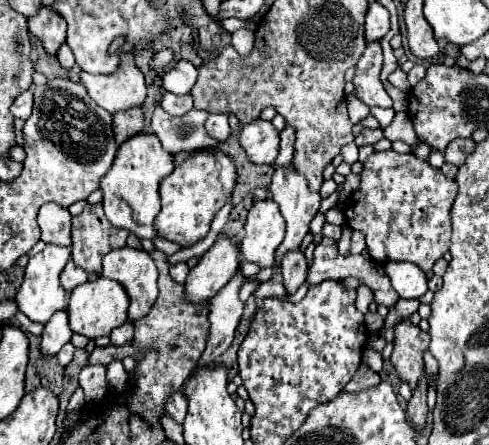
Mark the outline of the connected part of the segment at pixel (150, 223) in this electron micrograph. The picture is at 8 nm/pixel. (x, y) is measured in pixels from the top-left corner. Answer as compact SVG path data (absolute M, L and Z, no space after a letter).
M140 132L118 146L116 158L112 168L102 176L100 190L102 190L102 204L104 214L112 226L124 228L138 238L154 238L158 236L154 230L154 218L160 212L160 196L158 186L164 176L174 170L172 154L168 154L160 140L154 134Z

